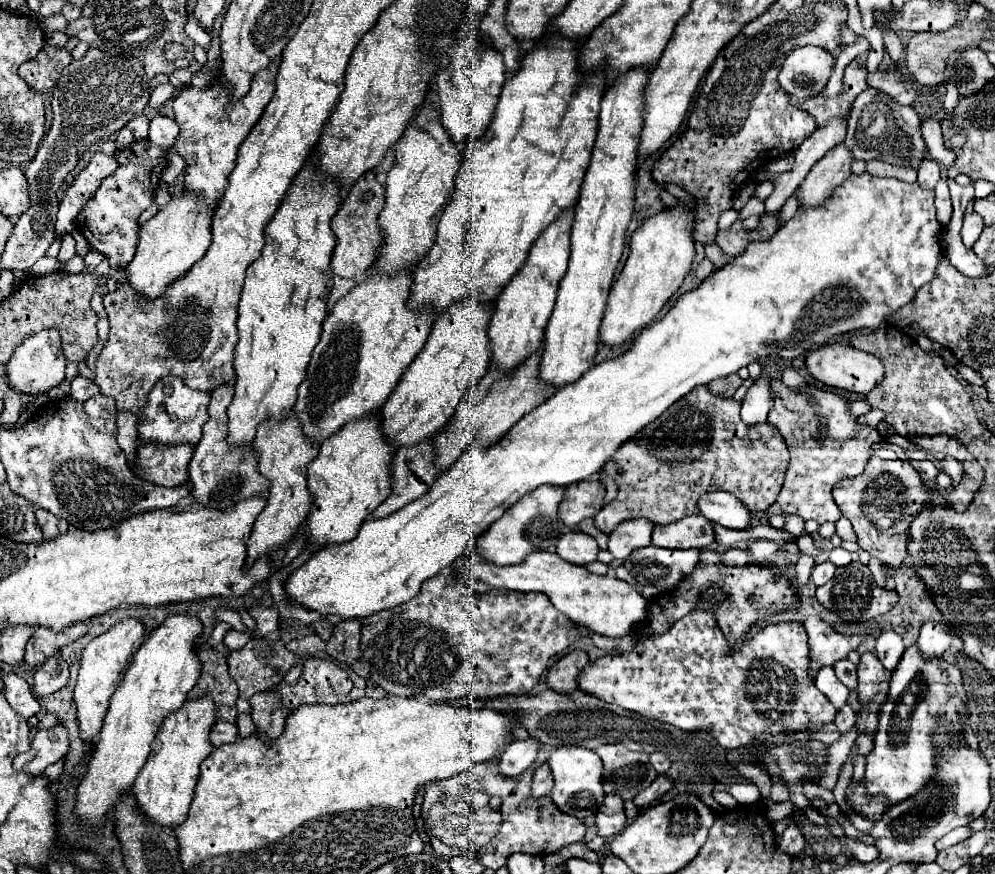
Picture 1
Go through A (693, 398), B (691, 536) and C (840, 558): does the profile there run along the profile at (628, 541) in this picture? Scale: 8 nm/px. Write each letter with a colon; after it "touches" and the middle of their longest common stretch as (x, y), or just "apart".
A: touches (631, 519)
B: touches (651, 534)
C: apart

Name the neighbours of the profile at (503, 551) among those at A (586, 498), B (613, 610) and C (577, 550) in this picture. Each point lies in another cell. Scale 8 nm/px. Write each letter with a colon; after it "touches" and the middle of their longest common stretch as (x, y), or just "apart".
A: touches (557, 507)
B: touches (508, 565)
C: touches (556, 542)

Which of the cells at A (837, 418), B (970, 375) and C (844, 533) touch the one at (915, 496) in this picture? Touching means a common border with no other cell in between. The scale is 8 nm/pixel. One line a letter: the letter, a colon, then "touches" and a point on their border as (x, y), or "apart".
A: touches (843, 479)
B: apart
C: touches (852, 527)

